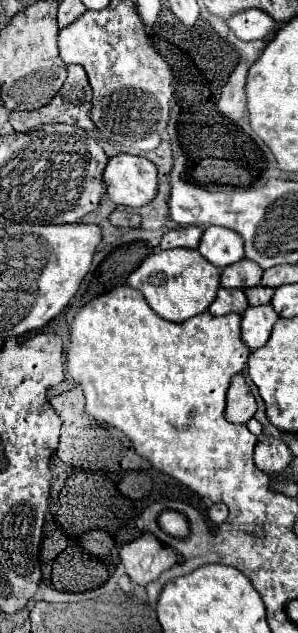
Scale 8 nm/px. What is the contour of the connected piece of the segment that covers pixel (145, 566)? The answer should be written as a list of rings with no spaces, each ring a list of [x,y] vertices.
[[[143,533],[141,537],[121,547],[119,559],[133,583],[147,585],[171,565],[175,565],[177,555],[171,547],[163,547],[155,535]]]

